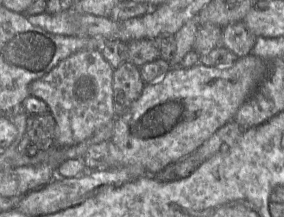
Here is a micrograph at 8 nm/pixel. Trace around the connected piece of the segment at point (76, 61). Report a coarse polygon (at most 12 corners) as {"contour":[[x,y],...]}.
{"contour":[[100,50],[30,83],[56,122],[54,147],[114,122],[113,71]]}

